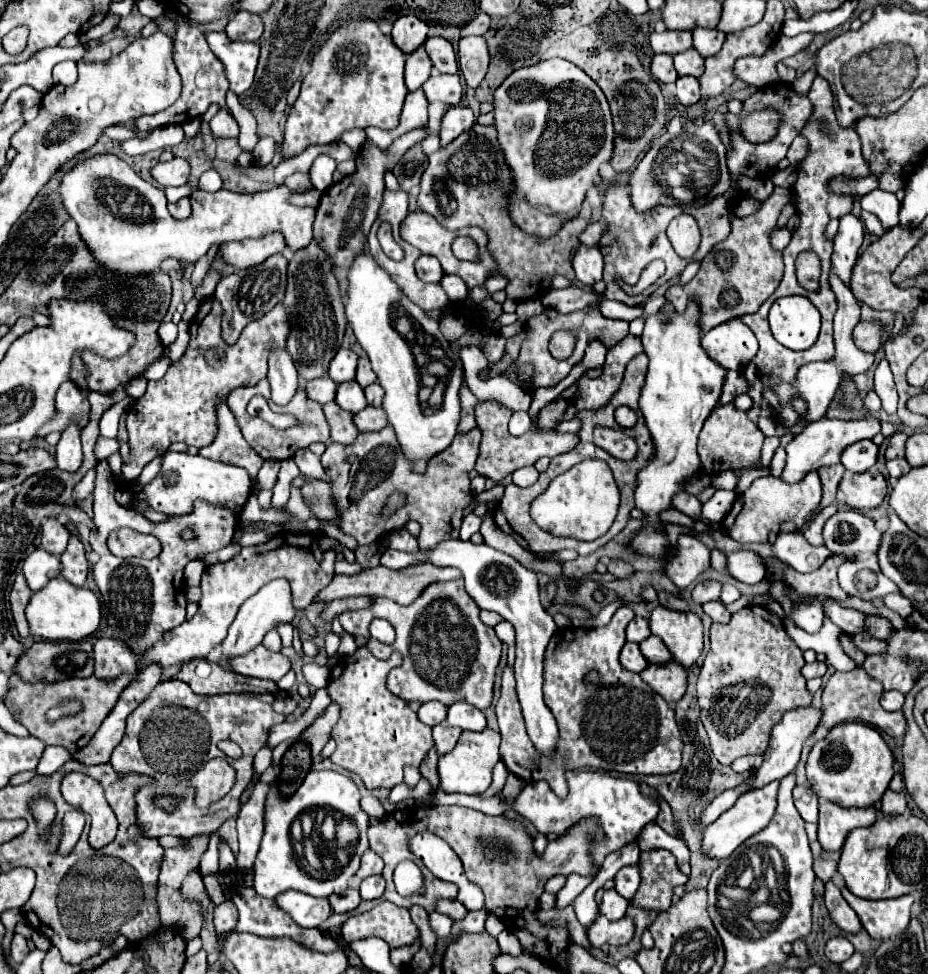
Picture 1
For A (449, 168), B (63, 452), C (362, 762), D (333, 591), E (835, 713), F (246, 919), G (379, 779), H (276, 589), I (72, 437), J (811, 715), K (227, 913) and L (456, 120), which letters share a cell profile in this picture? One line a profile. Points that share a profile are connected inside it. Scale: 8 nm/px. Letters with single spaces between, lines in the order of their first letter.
A
B I
C G
D
E
F
H
J
K
L

